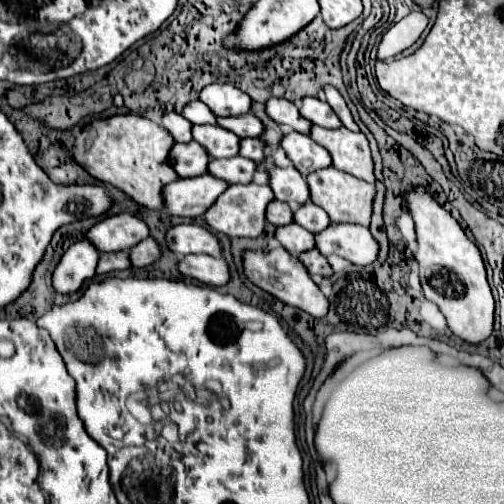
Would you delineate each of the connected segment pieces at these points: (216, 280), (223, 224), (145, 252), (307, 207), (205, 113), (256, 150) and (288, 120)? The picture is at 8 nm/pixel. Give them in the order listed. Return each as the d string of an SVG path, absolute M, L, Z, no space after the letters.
M184 256L178 260L178 270L182 276L194 278L202 284L208 286L222 286L230 280L228 264L222 258L212 258L212 256Z
M254 182L250 184L232 184L226 188L226 192L222 192L218 196L218 200L212 204L212 208L208 208L208 212L204 214L206 224L220 234L226 234L230 238L234 236L244 236L244 238L256 238L264 232L264 224L266 224L266 206L268 202L274 200L274 194L270 190L270 186L258 186Z
M148 238L148 240L142 240L140 244L136 244L136 248L130 248L128 256L130 256L130 264L134 268L142 268L160 258L160 248L154 242L154 238Z
M308 202L308 204L302 204L300 208L294 210L294 222L300 224L302 228L310 230L312 234L316 234L330 224L330 218L320 206L314 206L312 202Z
M200 100L188 102L188 104L182 108L182 114L184 114L184 118L190 120L192 124L216 124L216 116L212 116L212 112L210 112Z
M244 138L240 146L242 146L242 152L238 152L238 154L242 154L244 158L254 160L256 164L264 160L264 148L266 148L266 144L260 138Z
M270 98L270 100L266 102L266 114L268 114L274 122L286 124L286 126L290 126L292 130L296 130L296 132L300 132L300 134L308 134L308 132L310 132L310 126L312 126L312 124L298 114L296 104L292 104L290 100Z

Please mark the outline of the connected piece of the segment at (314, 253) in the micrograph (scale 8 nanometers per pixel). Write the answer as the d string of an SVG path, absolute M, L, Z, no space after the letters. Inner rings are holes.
M312 248L308 252L302 252L298 258L306 266L310 276L330 276L332 274L332 268L330 268L328 260L316 248Z

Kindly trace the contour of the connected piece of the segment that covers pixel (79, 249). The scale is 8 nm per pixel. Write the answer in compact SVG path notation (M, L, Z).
M86 238L72 244L60 258L56 272L52 272L52 284L56 292L62 296L78 292L84 280L94 276L96 262L98 262L98 252Z

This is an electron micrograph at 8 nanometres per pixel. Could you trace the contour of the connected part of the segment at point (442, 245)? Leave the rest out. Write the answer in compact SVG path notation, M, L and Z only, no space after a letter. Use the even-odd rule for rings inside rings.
M416 186L416 188L408 190L404 194L404 202L408 206L408 212L410 212L414 224L416 224L418 250L414 254L414 262L420 262L418 276L420 276L420 282L422 282L424 296L442 310L442 314L448 320L448 328L458 338L462 338L470 344L478 344L478 342L486 340L492 334L494 298L492 298L492 292L490 292L490 286L488 286L488 280L486 280L486 270L484 270L484 262L482 262L478 246L468 240L468 236L460 228L460 224L452 218L452 214L448 210L444 210L424 186Z

